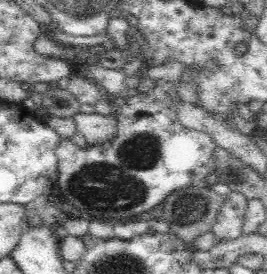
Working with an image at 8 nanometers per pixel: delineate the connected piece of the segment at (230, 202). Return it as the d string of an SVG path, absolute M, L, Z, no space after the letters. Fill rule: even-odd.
M228 191L225 201L213 222L211 231L220 241L229 241L243 235L243 220L247 209L246 201Z

